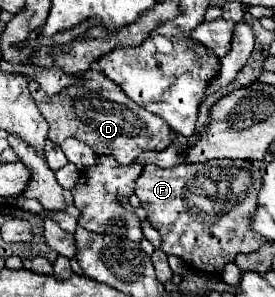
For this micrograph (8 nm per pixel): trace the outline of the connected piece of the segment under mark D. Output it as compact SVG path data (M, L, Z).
M87 70L79 76L79 84L63 88L59 96L47 96L35 80L29 82L31 98L37 100L37 106L45 120L49 122L49 138L55 144L63 144L65 138L73 136L93 148L95 154L115 156L119 164L133 164L139 154L145 150L165 150L171 144L169 126L159 116L147 112L139 104L123 96L121 88L103 76L99 70Z

